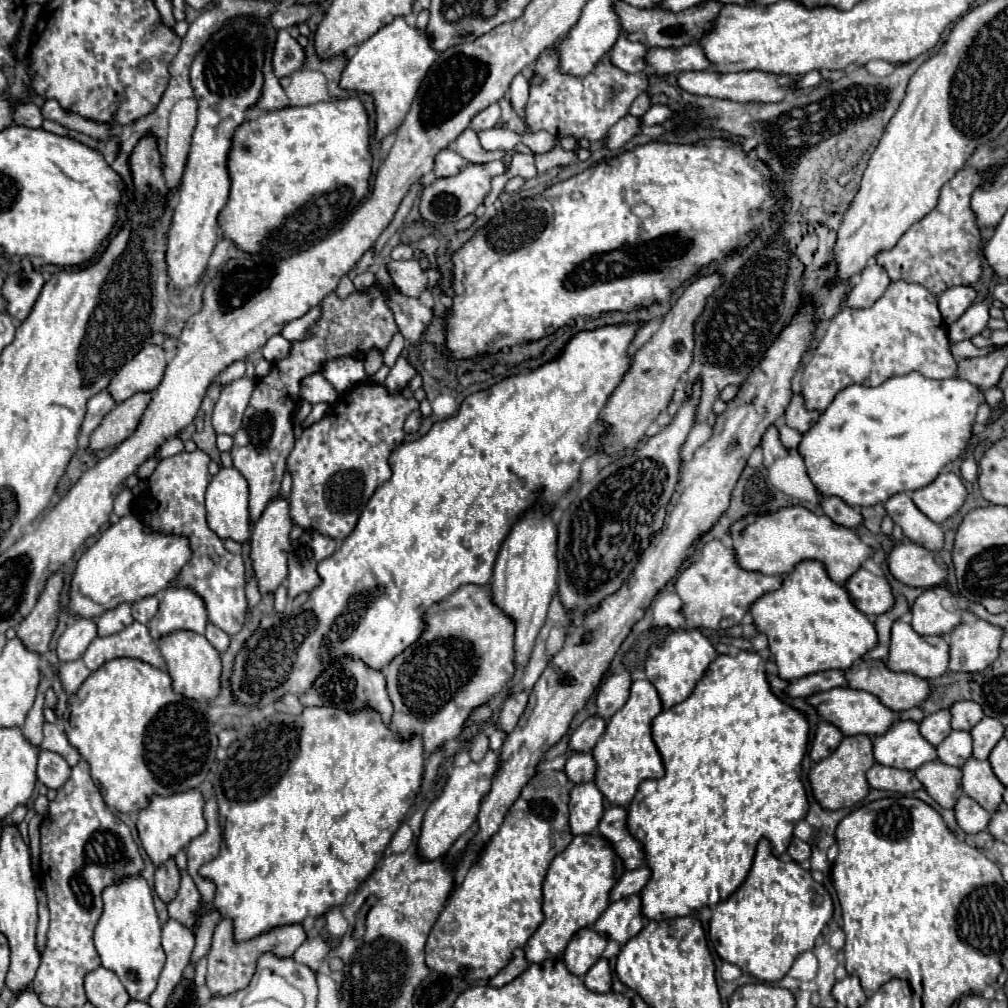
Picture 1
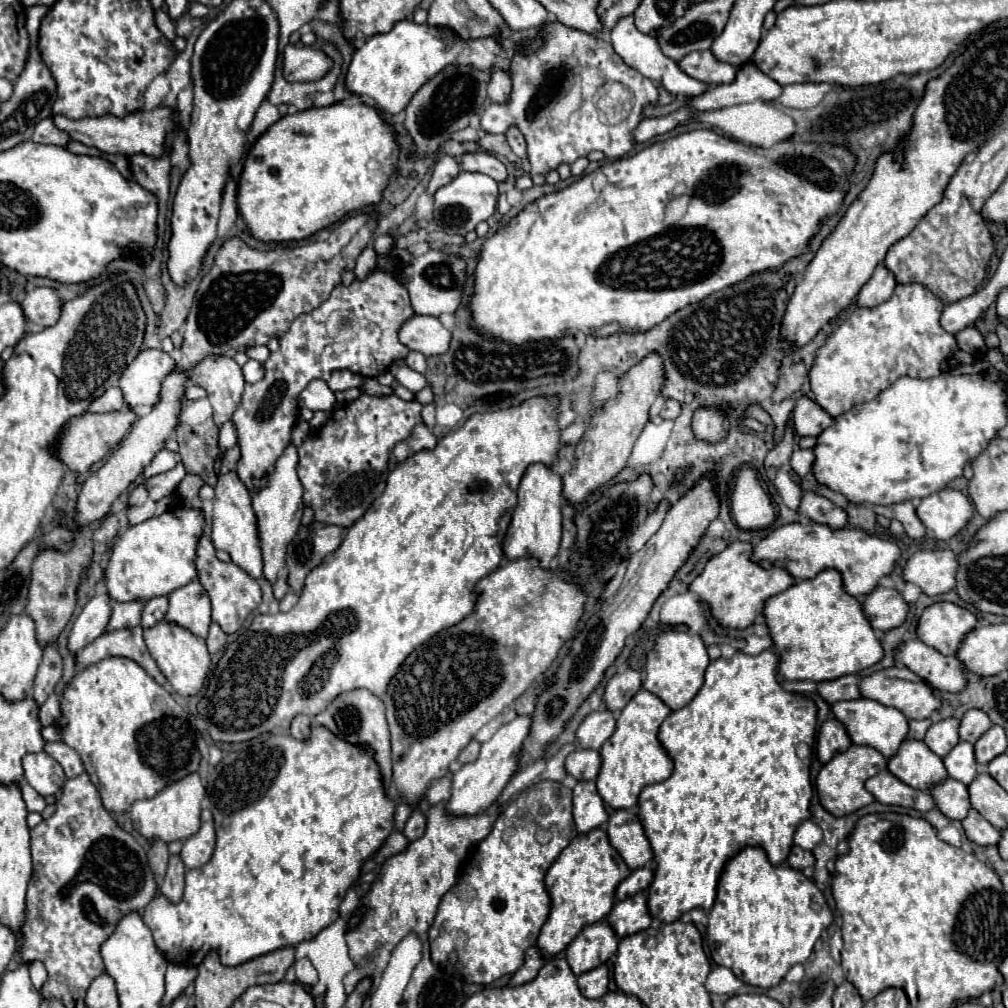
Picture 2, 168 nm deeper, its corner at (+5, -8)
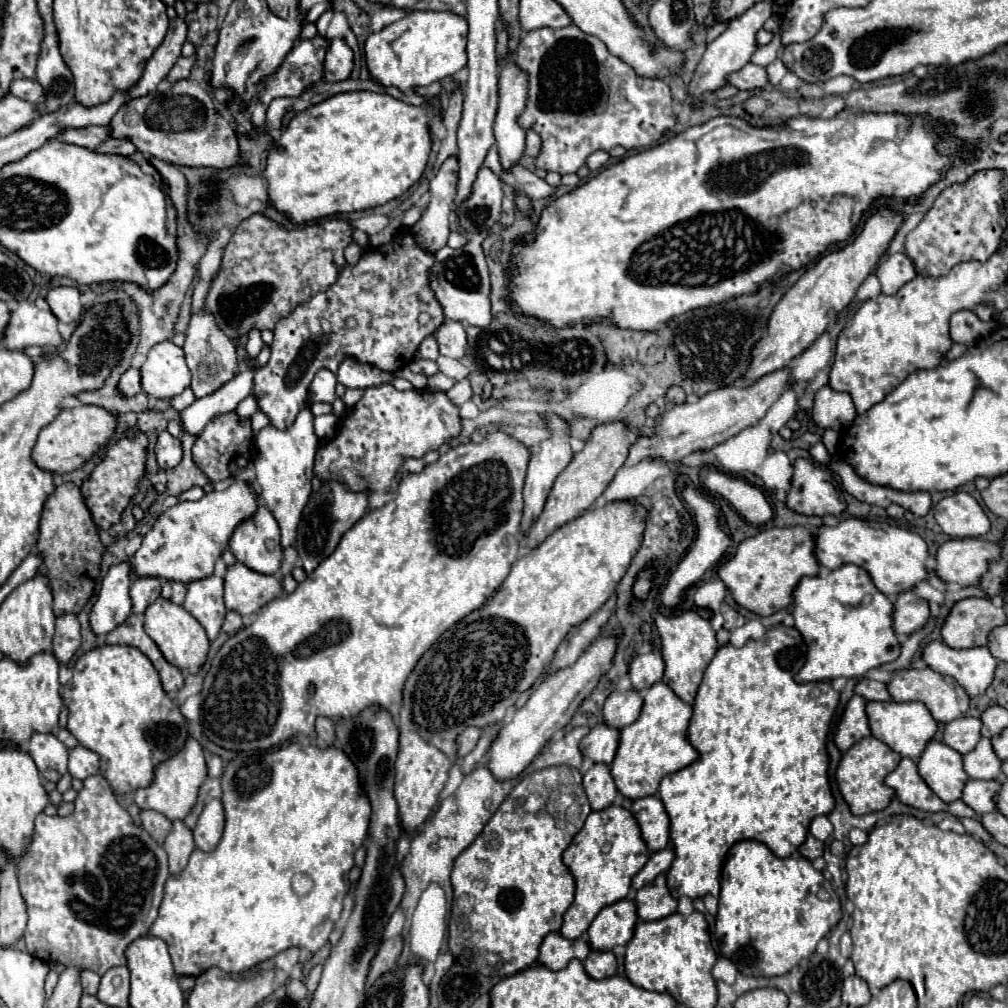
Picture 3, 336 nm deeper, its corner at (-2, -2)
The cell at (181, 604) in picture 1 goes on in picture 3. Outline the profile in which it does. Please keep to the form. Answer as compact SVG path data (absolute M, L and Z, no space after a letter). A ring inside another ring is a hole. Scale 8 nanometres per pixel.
M218 576L194 580L188 584L188 592L182 604L204 626L210 640L216 640L226 616L222 600L222 588L224 588L222 584L224 580Z

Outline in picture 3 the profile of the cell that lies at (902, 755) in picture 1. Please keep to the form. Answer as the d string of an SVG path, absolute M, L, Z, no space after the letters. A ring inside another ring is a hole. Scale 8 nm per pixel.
M936 740L928 742L918 758L918 772L944 802L958 800L968 780L962 768L962 754Z

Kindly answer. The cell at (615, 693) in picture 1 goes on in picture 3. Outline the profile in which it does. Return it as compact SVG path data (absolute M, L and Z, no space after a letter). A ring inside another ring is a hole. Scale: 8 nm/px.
M660 652L636 656L630 664L630 670L628 670L632 688L638 692L646 692L652 684L660 682L662 674L664 674L664 662L662 662Z

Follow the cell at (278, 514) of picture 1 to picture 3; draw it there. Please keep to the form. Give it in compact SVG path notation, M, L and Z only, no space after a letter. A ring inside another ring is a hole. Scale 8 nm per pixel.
M306 406L296 422L286 428L278 430L272 426L266 426L260 430L256 438L256 484L260 490L260 498L264 500L266 508L276 518L280 530L282 530L282 548L290 548L296 540L296 528L302 516L302 510L310 498L310 482L312 482L312 466L314 466L314 454L318 450L320 440L314 434L314 416L310 408Z

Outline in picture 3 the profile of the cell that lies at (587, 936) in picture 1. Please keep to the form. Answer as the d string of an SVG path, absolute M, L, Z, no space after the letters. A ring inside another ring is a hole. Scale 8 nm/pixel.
M620 900L598 912L588 928L588 944L592 950L608 952L618 944L626 944L632 938L638 922L632 900Z

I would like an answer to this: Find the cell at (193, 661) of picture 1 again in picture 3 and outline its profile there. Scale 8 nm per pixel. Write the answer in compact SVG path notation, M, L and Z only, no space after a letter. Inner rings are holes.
M158 598L154 604L148 606L148 610L144 614L144 630L156 642L156 646L160 648L160 652L172 666L176 666L178 670L184 670L188 674L200 672L200 668L206 662L210 640L202 628L202 624L192 614L188 614L182 606Z

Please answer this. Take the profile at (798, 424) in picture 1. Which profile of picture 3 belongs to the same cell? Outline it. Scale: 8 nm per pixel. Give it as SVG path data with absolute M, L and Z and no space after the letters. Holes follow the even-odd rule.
M824 386L814 396L812 420L820 428L832 428L836 432L844 430L856 418L852 398L846 392L834 392L830 386Z

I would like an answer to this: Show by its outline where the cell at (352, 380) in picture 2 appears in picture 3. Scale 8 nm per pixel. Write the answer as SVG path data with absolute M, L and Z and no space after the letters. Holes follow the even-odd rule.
M346 358L338 372L336 372L336 378L342 386L346 388L370 388L370 386L380 386L384 382L392 382L394 376L392 372L384 372L384 370L378 370L370 364L362 364L354 358Z

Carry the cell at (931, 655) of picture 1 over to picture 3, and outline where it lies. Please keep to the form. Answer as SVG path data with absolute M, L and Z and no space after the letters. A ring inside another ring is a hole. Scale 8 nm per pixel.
M940 640L926 644L922 660L934 672L952 676L970 696L978 696L990 686L994 678L994 668L998 664L998 660L984 646L954 650Z

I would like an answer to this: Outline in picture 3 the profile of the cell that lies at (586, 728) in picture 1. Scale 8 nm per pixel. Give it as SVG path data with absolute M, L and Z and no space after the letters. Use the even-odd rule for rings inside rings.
M626 690L622 694L612 692L602 708L604 722L616 730L632 724L640 716L642 708L642 698L636 690Z

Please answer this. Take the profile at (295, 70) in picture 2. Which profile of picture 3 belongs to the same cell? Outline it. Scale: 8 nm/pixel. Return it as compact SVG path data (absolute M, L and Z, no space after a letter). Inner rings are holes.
M340 38L328 40L328 52L324 60L324 80L340 82L346 80L352 72L352 50Z

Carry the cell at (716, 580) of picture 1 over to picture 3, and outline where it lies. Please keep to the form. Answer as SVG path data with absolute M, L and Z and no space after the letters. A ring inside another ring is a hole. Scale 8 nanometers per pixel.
M768 528L738 544L734 558L718 568L718 578L742 608L770 616L792 602L792 590L802 576L816 576L820 564L814 558L814 532L806 528Z

